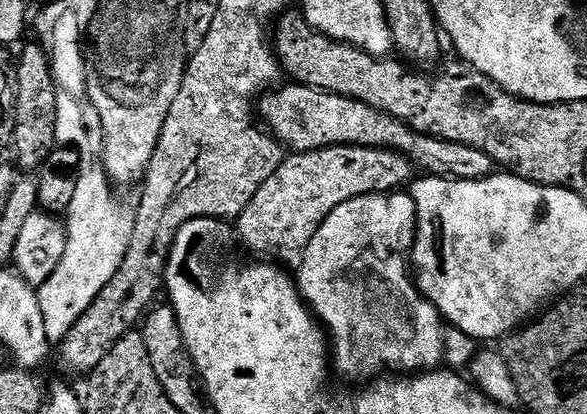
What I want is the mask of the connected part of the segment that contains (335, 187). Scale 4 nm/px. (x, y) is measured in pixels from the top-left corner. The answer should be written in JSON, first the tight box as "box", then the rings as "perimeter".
{"box":[234,146,414,263],"perimeter":[[[331,146],[325,150],[311,150],[305,154],[293,153],[285,157],[284,163],[258,188],[254,200],[246,204],[246,208],[235,219],[234,230],[240,233],[240,242],[260,260],[275,260],[277,263],[299,263],[304,257],[304,250],[310,244],[314,232],[342,204],[351,198],[367,194],[391,194],[407,187],[414,178],[412,162],[404,154],[396,150],[379,150],[376,146]]]}

